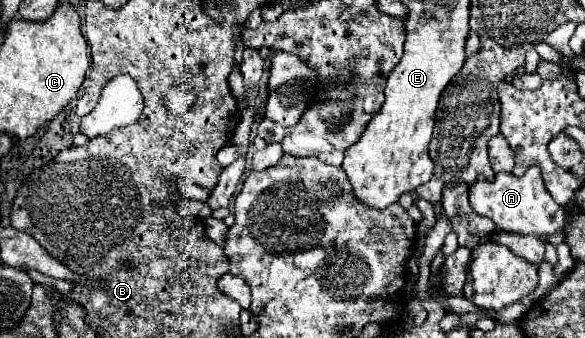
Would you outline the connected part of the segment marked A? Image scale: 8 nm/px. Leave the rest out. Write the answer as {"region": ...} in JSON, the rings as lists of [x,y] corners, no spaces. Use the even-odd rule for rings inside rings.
{"region":[[[531,167],[523,177],[515,177],[513,173],[497,173],[493,181],[477,177],[477,181],[469,187],[469,201],[475,213],[495,221],[499,231],[539,237],[561,231],[565,227],[567,213],[561,205],[553,201],[553,197],[545,189],[541,181],[541,171],[537,167]]]}

